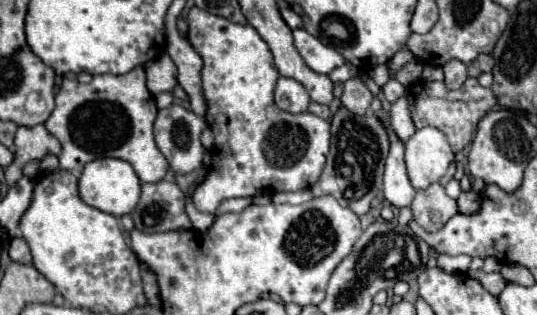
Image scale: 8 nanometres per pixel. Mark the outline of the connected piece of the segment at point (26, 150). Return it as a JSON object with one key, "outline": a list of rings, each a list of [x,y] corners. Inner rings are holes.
{"outline":[[[44,125],[34,127],[18,127],[16,137],[16,159],[22,163],[28,163],[32,159],[42,159],[46,153],[60,153],[60,143],[56,137],[52,137]]]}

